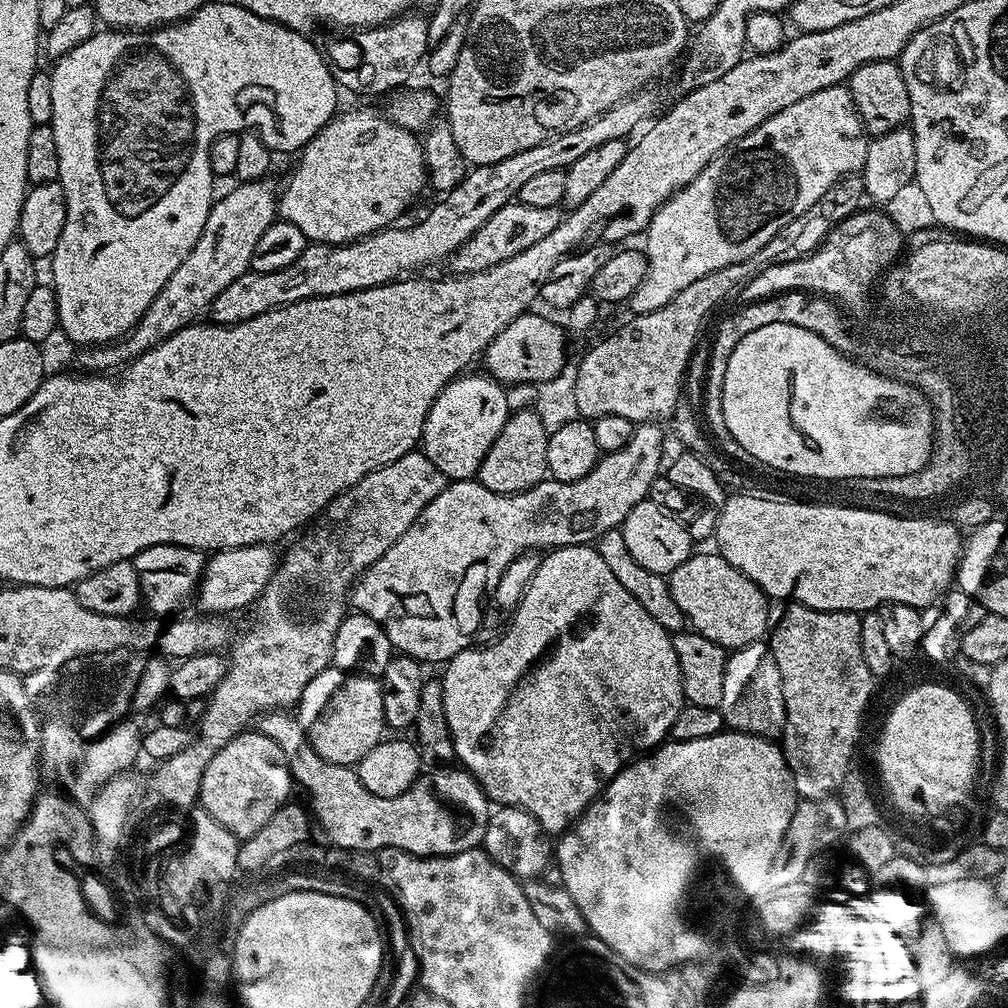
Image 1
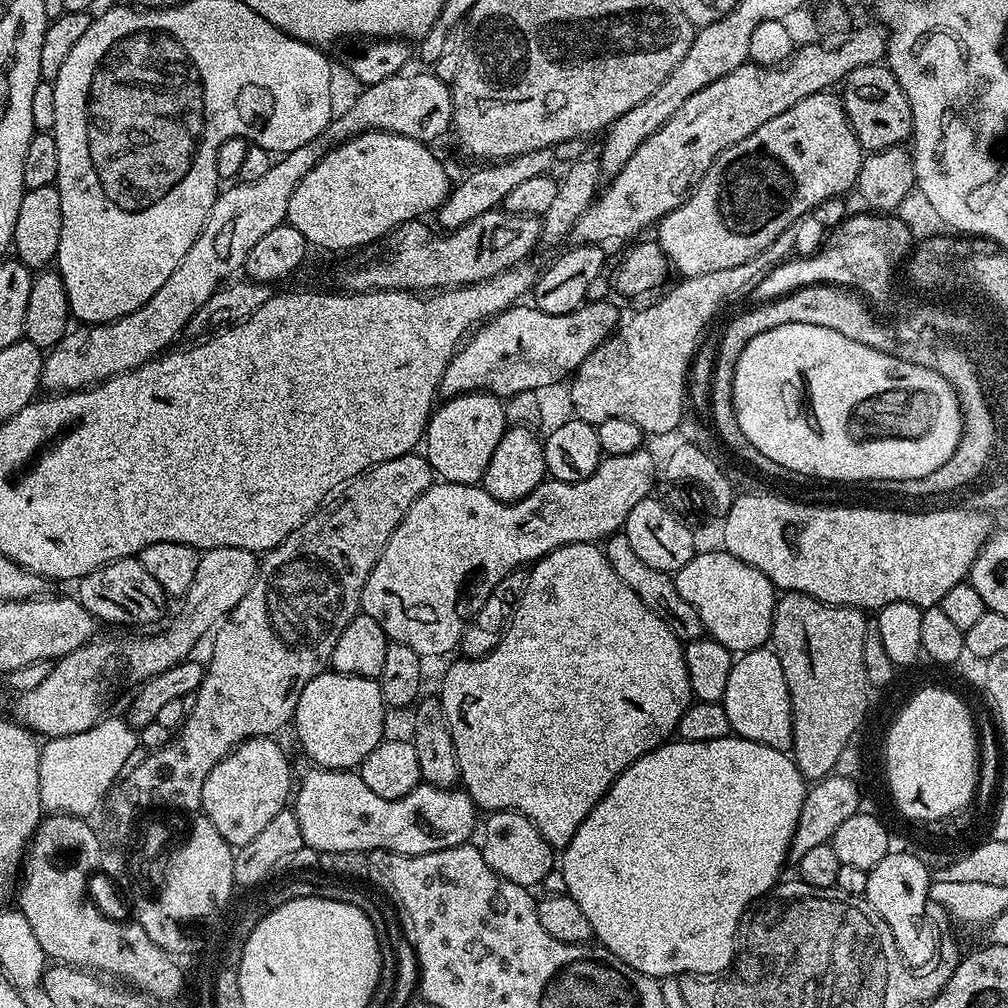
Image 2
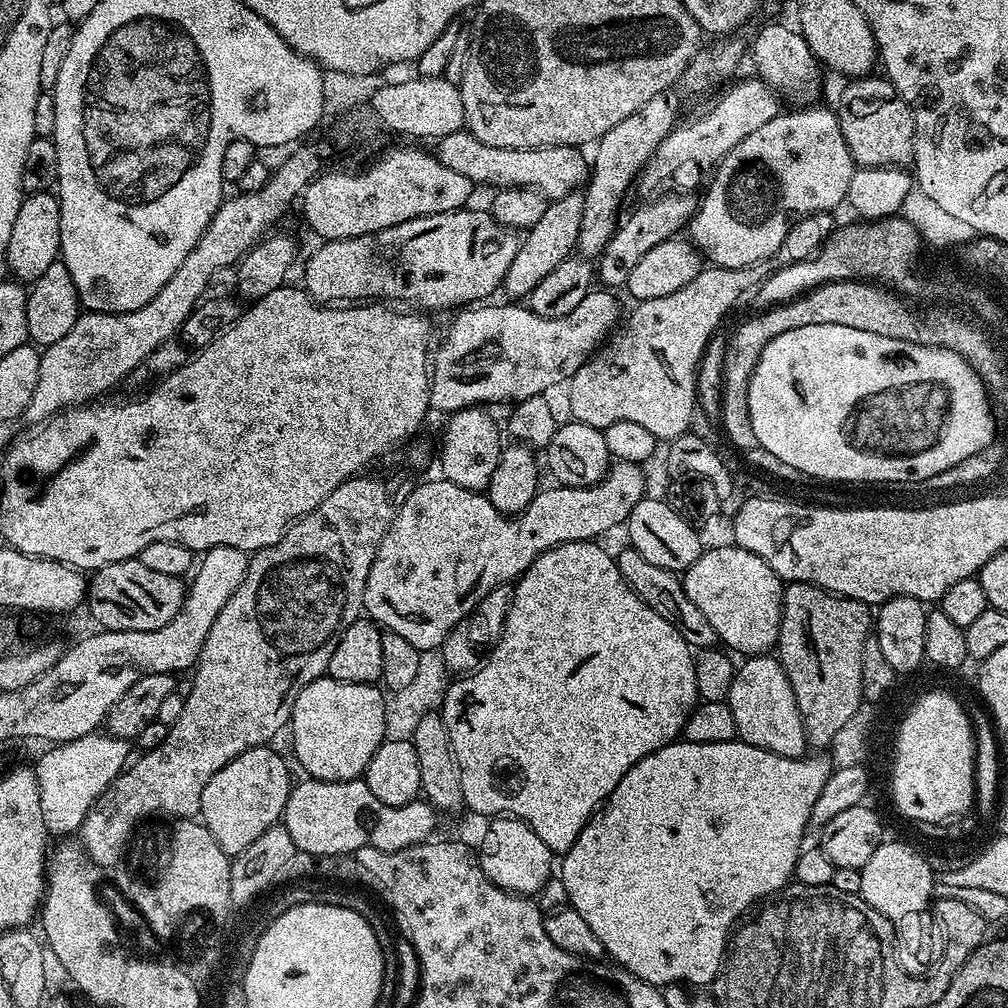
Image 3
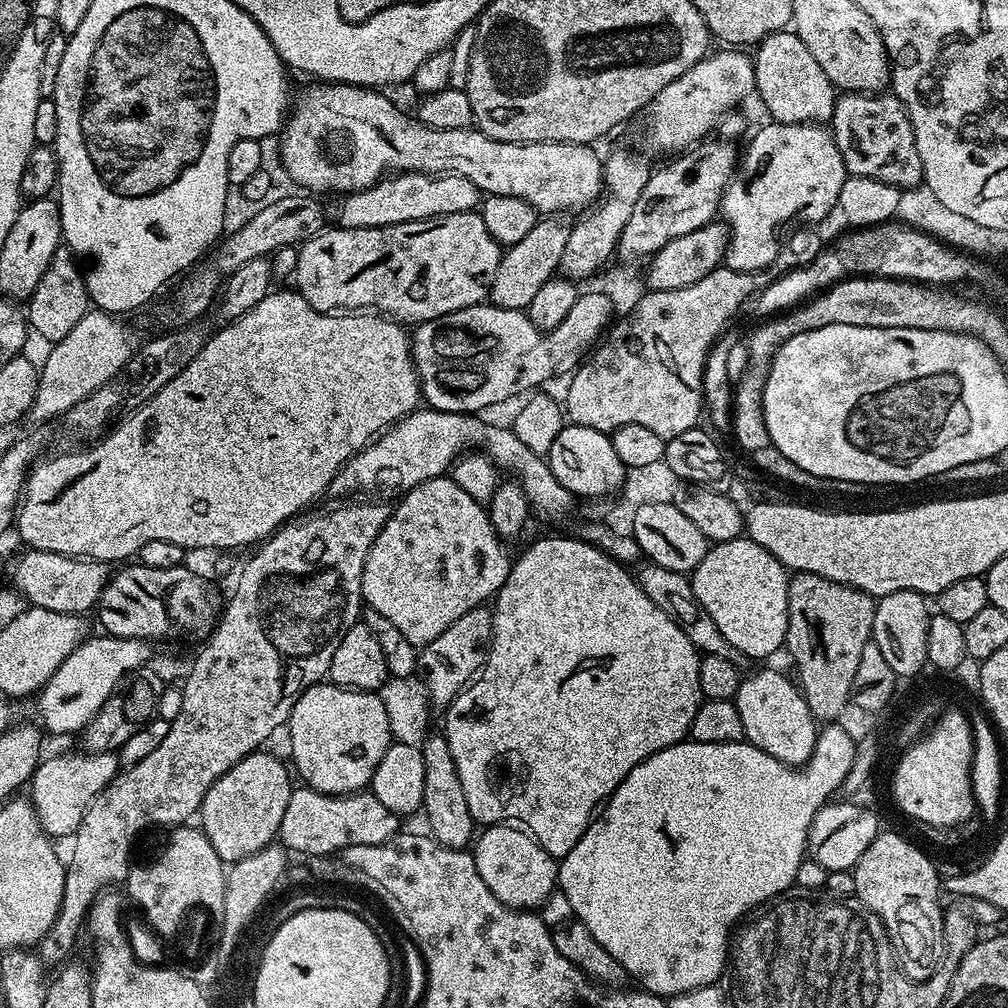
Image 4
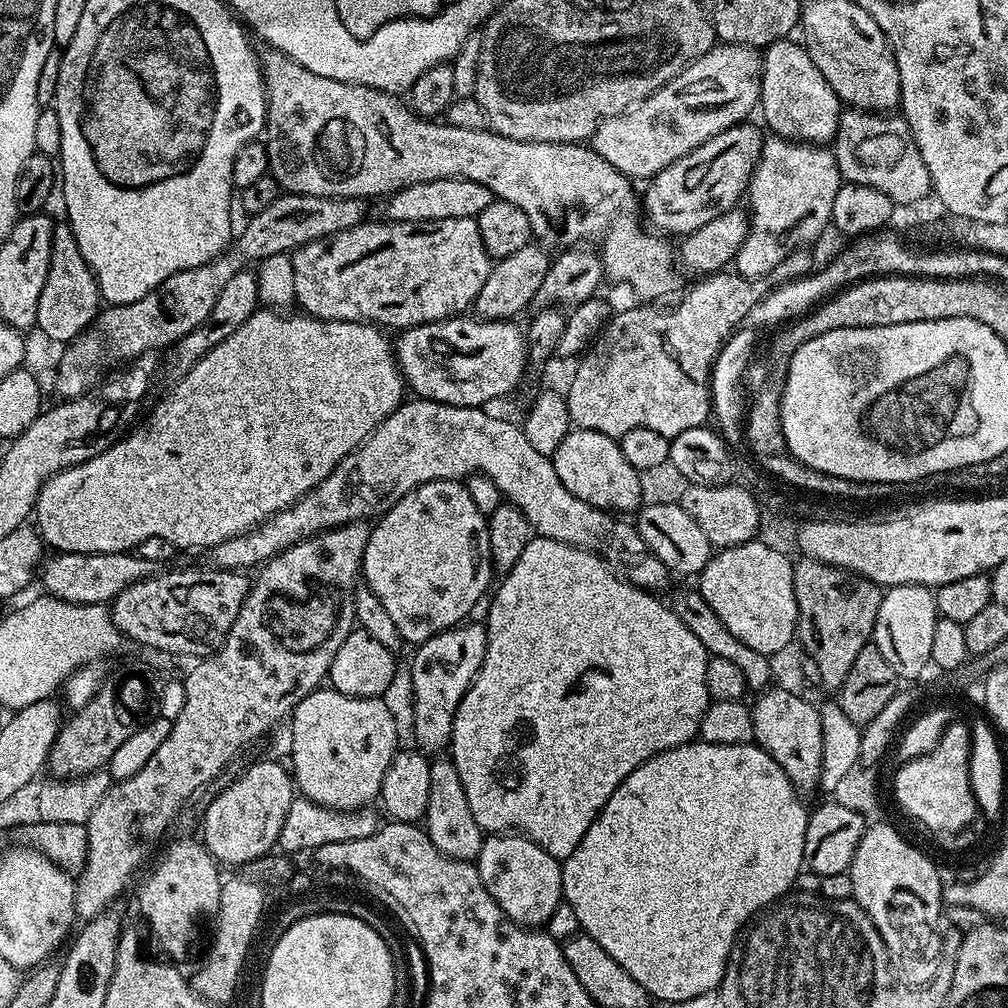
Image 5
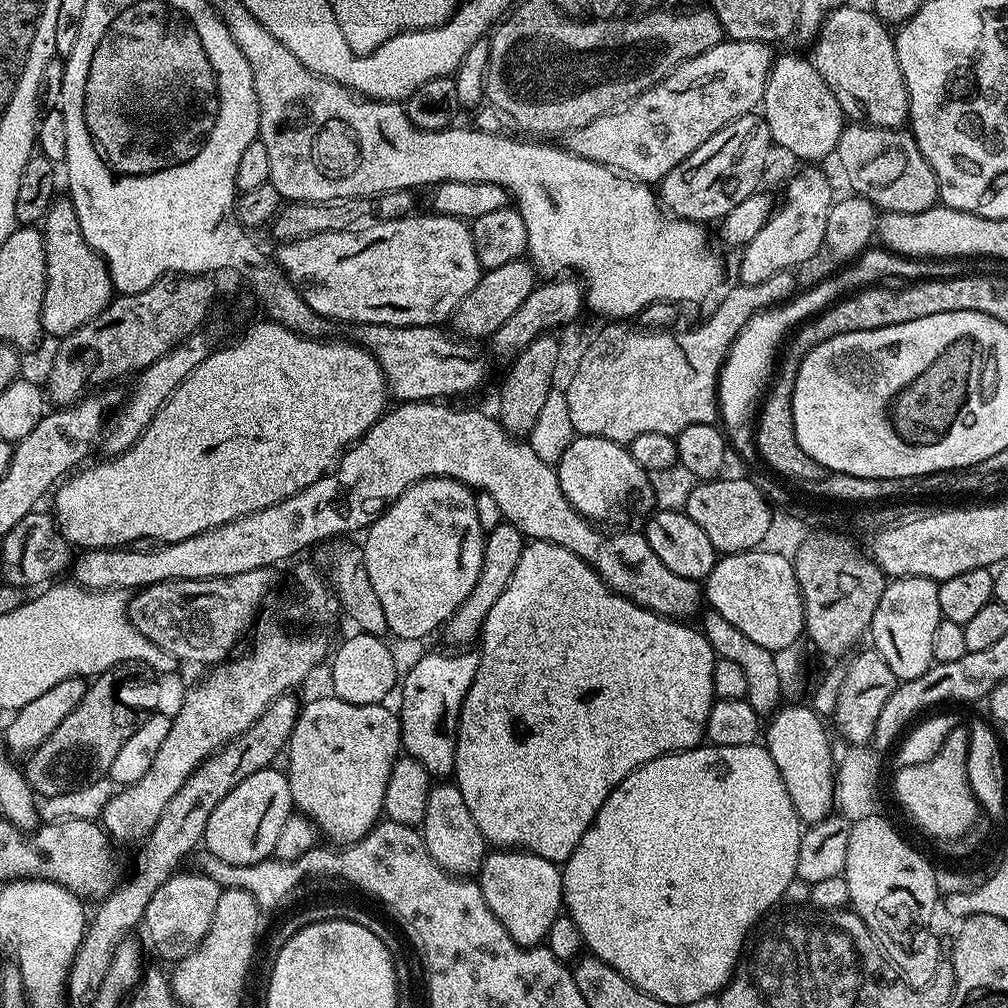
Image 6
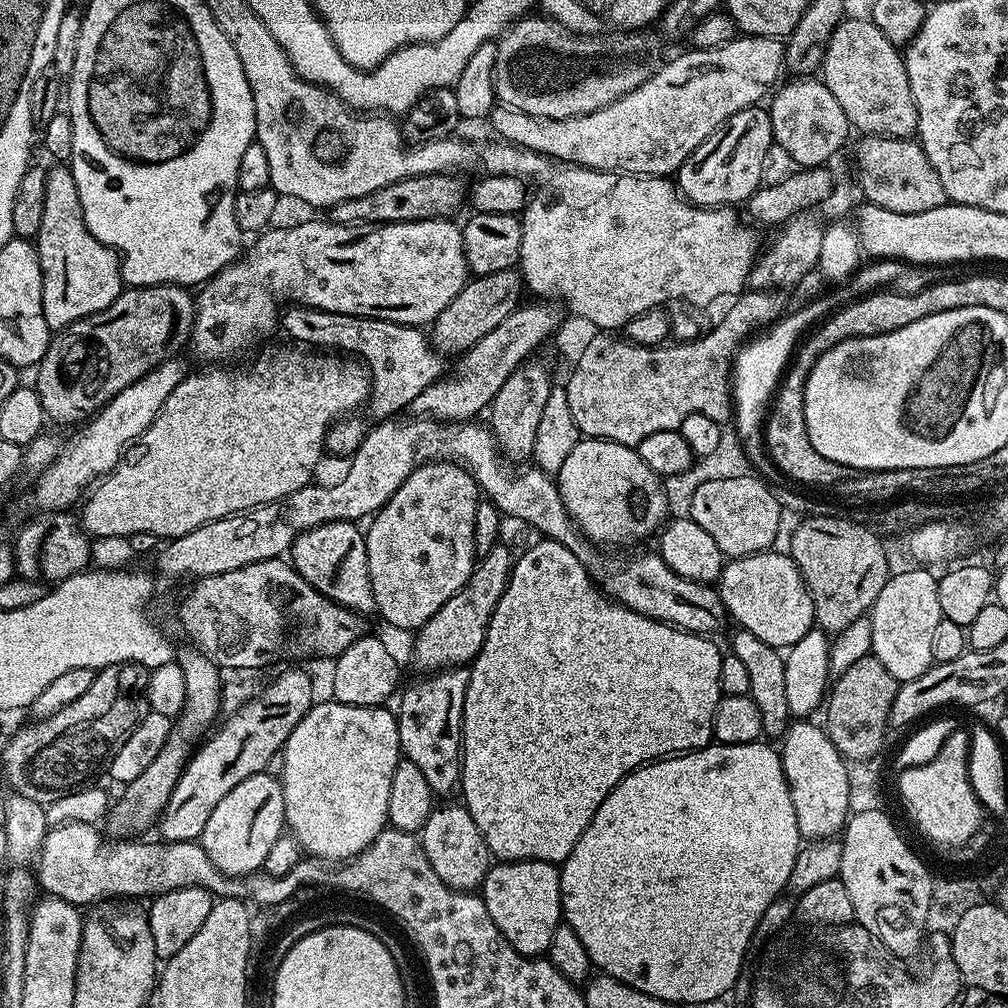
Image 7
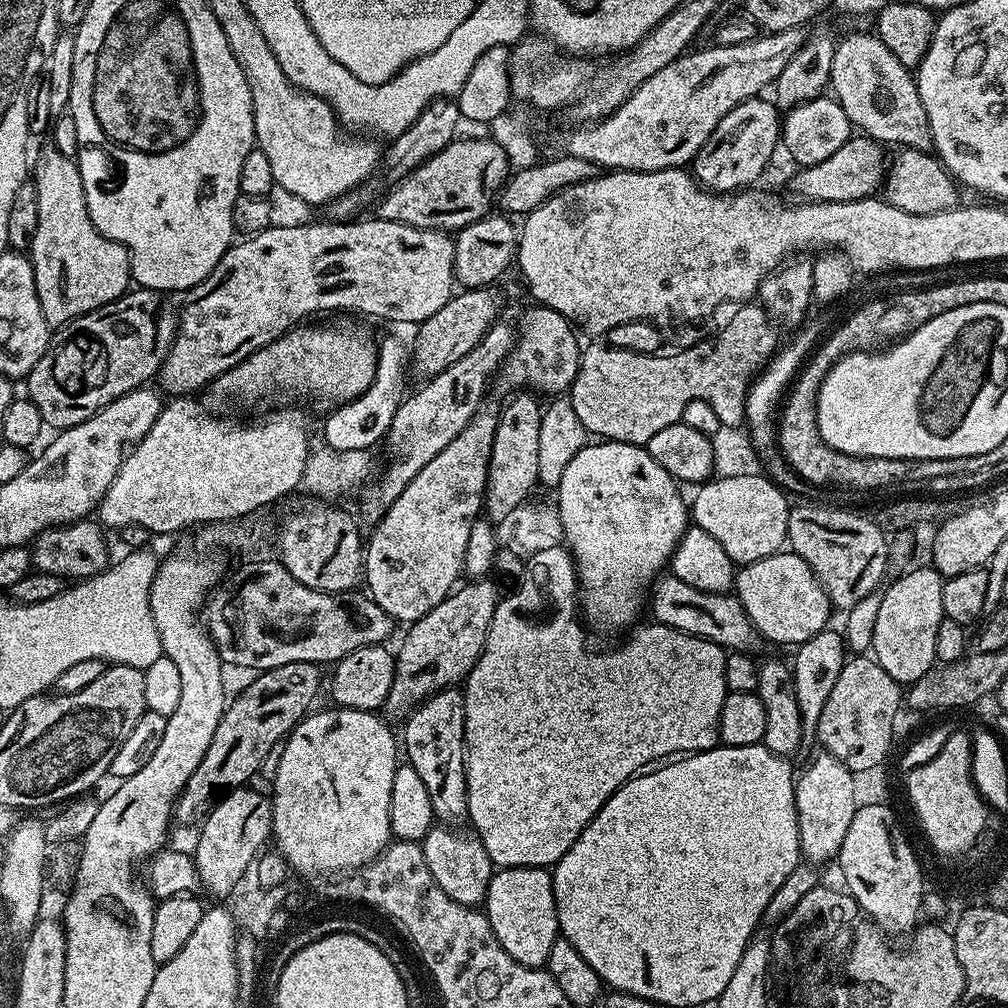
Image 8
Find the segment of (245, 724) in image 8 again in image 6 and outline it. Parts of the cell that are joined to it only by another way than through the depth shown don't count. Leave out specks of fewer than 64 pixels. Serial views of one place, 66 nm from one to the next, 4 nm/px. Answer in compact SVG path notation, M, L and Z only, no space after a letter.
M295 695L280 696L267 708L250 726L250 730L236 736L228 744L225 744L219 752L216 752L209 760L204 760L190 774L190 778L166 802L166 810L158 818L152 832L146 838L146 845L136 856L136 873L128 881L117 883L109 896L104 897L95 905L96 913L91 913L87 921L84 937L78 946L78 954L74 954L72 968L68 971L69 1001L77 1000L84 1006L91 1005L96 997L96 991L102 986L106 978L106 970L110 970L110 962L114 958L116 945L120 944L129 935L128 932L135 924L139 925L144 919L144 911L154 898L154 890L162 886L181 867L180 864L203 841L206 834L206 822L210 822L210 814L214 814L214 806L242 782L242 778L250 778L250 774L258 774L258 770L272 765L274 758L281 755L287 749L288 741L292 738L292 731L296 725L296 719L300 717L301 701L295 700Z

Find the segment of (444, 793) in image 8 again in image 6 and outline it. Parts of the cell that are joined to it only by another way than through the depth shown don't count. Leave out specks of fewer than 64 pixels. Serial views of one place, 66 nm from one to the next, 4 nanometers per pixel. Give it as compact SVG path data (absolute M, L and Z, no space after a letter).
M448 651L452 652L428 652L421 660L414 661L412 669L405 676L403 673L398 688L398 719L403 751L413 756L432 778L448 778L455 773L460 711L480 665L480 657L475 651Z

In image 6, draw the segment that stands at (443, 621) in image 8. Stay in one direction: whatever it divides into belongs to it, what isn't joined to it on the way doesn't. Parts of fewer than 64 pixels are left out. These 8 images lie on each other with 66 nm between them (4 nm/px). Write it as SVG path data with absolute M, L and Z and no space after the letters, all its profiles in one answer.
M507 522L494 526L494 530L486 533L484 561L478 582L474 586L474 590L470 590L466 602L462 602L462 606L458 606L456 613L448 619L442 629L442 635L452 643L449 645L468 646L471 645L468 643L472 639L473 643L481 635L486 618L490 614L490 606L494 606L494 602L498 602L498 598L502 598L502 590L506 590L510 578L514 578L514 570L518 567L518 558L522 558L525 543L524 533L517 530L515 525Z

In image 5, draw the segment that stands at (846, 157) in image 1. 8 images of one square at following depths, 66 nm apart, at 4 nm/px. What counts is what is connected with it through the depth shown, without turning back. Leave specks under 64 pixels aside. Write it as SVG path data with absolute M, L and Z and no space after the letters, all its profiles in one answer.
M778 135L765 139L760 161L748 182L748 233L746 242L742 242L736 255L735 271L746 278L770 274L770 270L774 270L782 258L811 245L811 240L818 239L824 227L829 227L834 210L834 194L838 194L841 183L835 151L819 144L783 140Z

